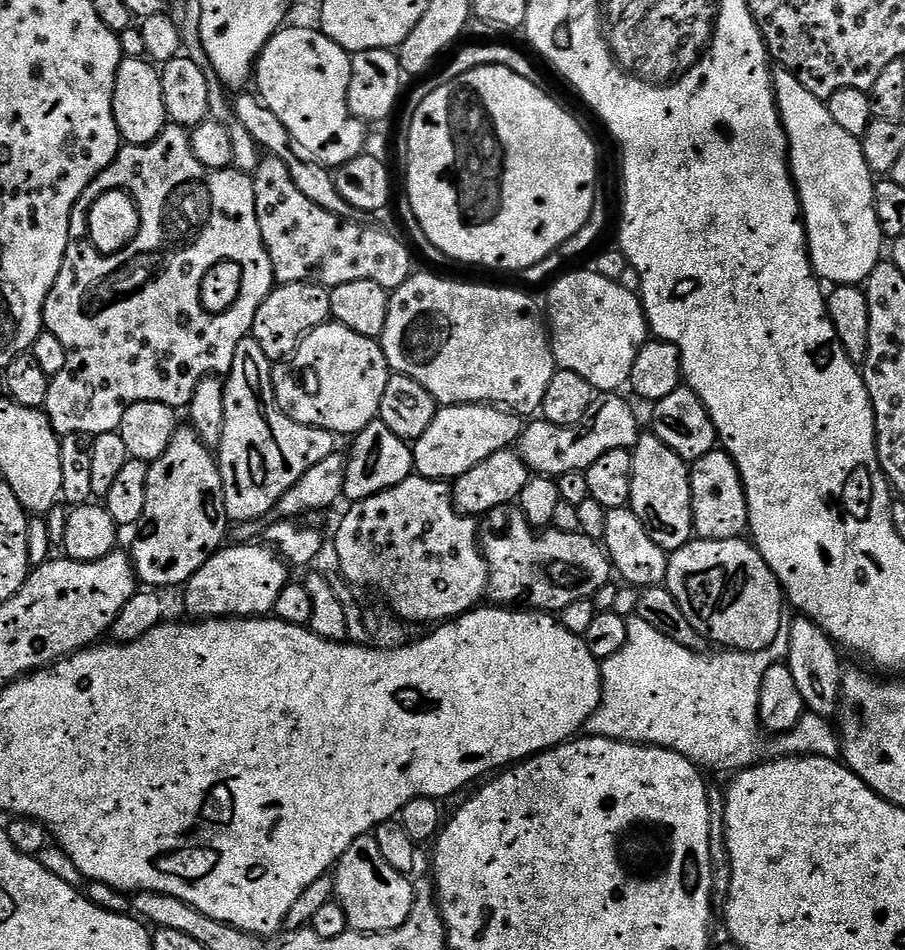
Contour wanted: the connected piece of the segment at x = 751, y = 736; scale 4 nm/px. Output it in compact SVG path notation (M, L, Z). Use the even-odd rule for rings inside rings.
M640 616L627 617L628 625L626 626L626 646L614 654L614 658L606 658L600 665L600 675L604 678L604 693L600 699L600 705L595 714L590 717L586 725L587 731L594 736L605 736L607 740L624 740L627 744L651 744L654 748L665 748L671 752L682 754L692 764L699 766L701 769L721 768L727 774L735 774L745 768L750 768L754 764L761 763L769 758L779 758L781 756L817 756L818 758L837 759L841 755L840 738L835 727L832 728L827 719L823 716L816 716L812 712L805 711L804 717L788 732L779 734L765 735L760 726L760 691L762 690L762 678L770 666L781 663L788 655L788 634L787 631L781 630L778 638L768 647L758 650L757 652L733 652L731 650L717 651L717 656L708 656L707 651L696 651L688 649L686 646L680 646L666 634L658 634L654 626L642 622Z

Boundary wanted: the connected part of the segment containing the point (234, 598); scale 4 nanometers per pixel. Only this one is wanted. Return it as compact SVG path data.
M236 542L233 545L233 548L221 548L202 570L198 570L198 574L189 578L183 589L184 608L192 615L189 617L196 620L264 618L275 609L282 590L290 583L290 568L284 557L260 542Z

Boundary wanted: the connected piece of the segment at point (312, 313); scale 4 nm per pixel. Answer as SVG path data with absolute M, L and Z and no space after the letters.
M294 282L281 284L272 289L272 293L258 306L258 314L254 318L251 339L262 346L266 358L273 362L287 360L298 350L304 337L318 326L329 323L332 311L330 310L330 291L322 284Z

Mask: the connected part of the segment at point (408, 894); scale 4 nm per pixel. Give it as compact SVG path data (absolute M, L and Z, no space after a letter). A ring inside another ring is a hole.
M369 834L358 838L342 854L342 858L334 865L336 891L334 898L346 910L348 927L361 934L379 934L393 932L402 927L414 915L418 904L418 892L405 873L394 870L390 862L386 862L382 850L378 847L375 835Z

